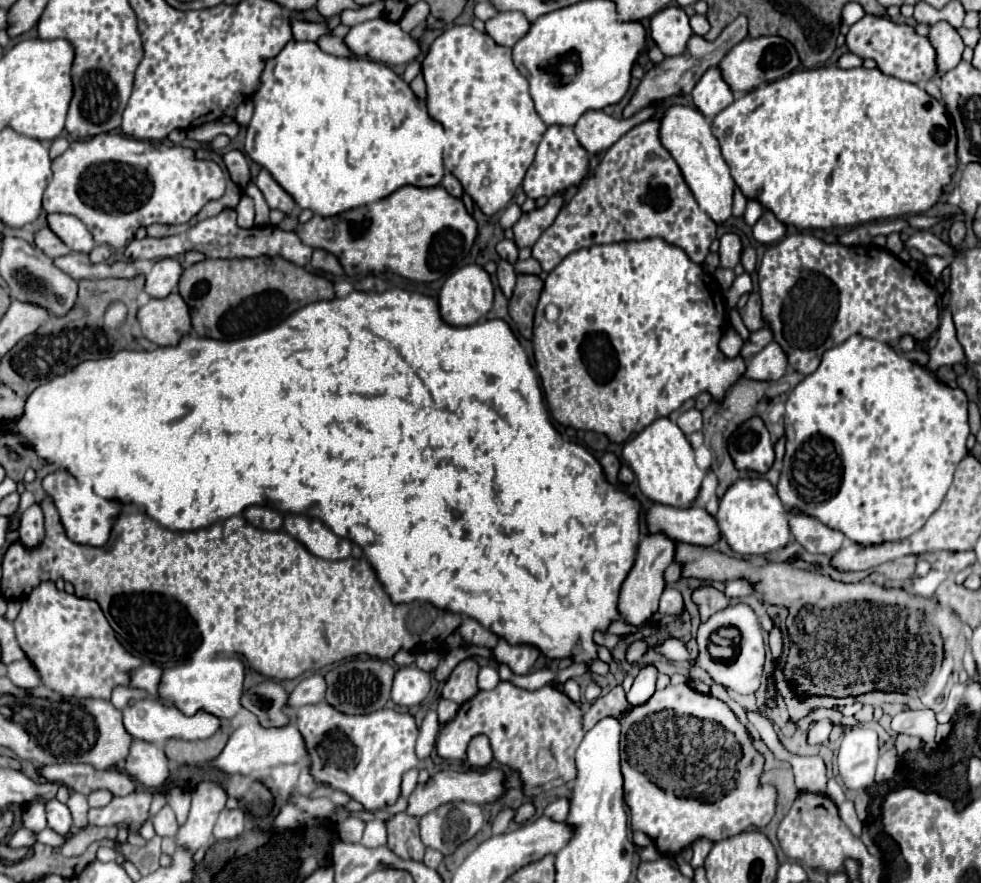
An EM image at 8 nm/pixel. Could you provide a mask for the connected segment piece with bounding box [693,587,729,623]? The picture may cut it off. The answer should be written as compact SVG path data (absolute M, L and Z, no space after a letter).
M701 587L693 593L693 597L701 611L701 623L705 623L713 613L717 613L729 605L729 599L725 597L725 593L717 591L713 587Z

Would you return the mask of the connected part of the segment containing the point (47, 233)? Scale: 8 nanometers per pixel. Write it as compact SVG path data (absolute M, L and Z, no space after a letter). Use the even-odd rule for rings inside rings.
M41 227L35 233L35 245L49 257L59 257L59 255L69 253L69 247L49 227Z

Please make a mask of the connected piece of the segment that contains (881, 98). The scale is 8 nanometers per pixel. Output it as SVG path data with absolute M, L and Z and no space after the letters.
M819 67L819 69L807 69L807 71L795 71L787 77L781 77L773 83L767 83L763 87L757 87L739 99L735 99L727 109L723 109L717 117L713 117L713 129L721 145L725 145L723 159L727 161L731 169L731 177L735 179L737 187L743 191L747 199L757 199L767 211L771 211L783 225L793 225L797 229L831 229L831 227L855 227L867 221L877 219L891 219L891 217L903 217L903 215L915 215L923 213L929 207L933 207L939 197L943 195L943 187L951 183L951 177L955 173L957 165L957 153L955 153L955 129L949 123L945 105L937 99L929 97L923 89L919 89L913 83L901 81L897 77L883 75L879 69L841 69L841 67Z

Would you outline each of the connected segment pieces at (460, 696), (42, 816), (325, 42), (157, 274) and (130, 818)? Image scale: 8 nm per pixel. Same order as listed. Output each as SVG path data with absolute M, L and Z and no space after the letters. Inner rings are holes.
M457 665L449 675L449 689L441 693L443 699L455 701L457 705L469 701L477 693L477 673L479 665Z
M29 803L27 809L23 812L23 824L26 828L31 829L33 833L42 831L47 826L46 810L43 803Z
M325 35L325 37L319 37L315 43L319 45L321 51L325 51L325 53L329 53L329 55L335 55L335 57L351 57L347 45L343 43L343 37Z
M159 259L145 277L145 293L151 297L167 297L179 283L183 267L175 259Z
M135 791L125 797L113 797L107 807L89 811L89 825L105 827L125 821L131 825L131 831L135 831L135 827L149 817L149 805L151 793L147 791Z

